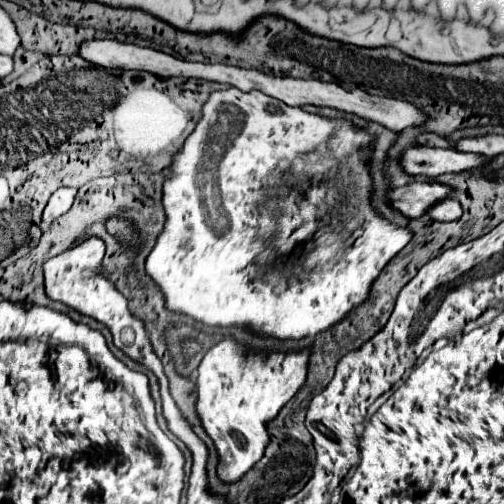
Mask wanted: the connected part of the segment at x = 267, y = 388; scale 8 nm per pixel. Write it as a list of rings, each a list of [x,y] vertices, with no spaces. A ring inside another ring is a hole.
[[[220,341],[208,353],[204,355],[200,367],[198,367],[198,401],[196,411],[200,415],[200,421],[206,429],[206,433],[214,439],[218,449],[218,477],[226,483],[238,481],[264,453],[264,447],[268,445],[268,433],[266,423],[278,415],[278,411],[294,397],[294,393],[302,387],[306,379],[306,361],[308,351],[300,353],[272,353],[270,357],[258,355],[258,353],[246,353],[242,347],[238,347],[234,341]]]

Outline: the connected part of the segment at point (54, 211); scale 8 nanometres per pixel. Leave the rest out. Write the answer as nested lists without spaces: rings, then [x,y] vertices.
[[[58,189],[46,209],[44,209],[44,215],[42,215],[42,227],[48,227],[56,217],[60,217],[62,213],[66,213],[70,207],[72,207],[72,201],[74,201],[74,195],[76,195],[76,189]]]

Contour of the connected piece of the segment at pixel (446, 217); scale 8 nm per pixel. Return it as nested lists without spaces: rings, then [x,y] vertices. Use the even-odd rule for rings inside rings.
[[[458,199],[440,201],[438,207],[430,209],[428,217],[432,217],[434,221],[458,221],[462,217],[462,205]]]

